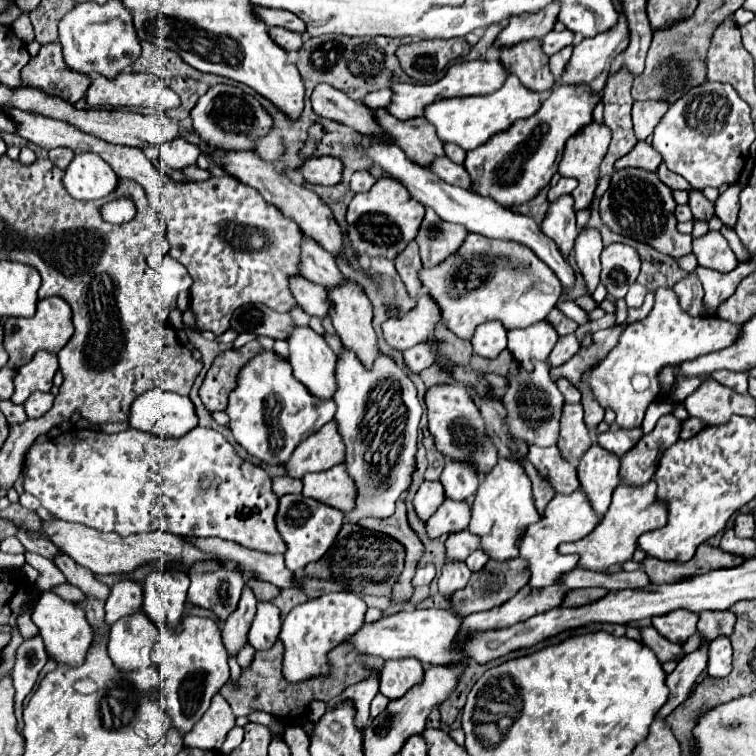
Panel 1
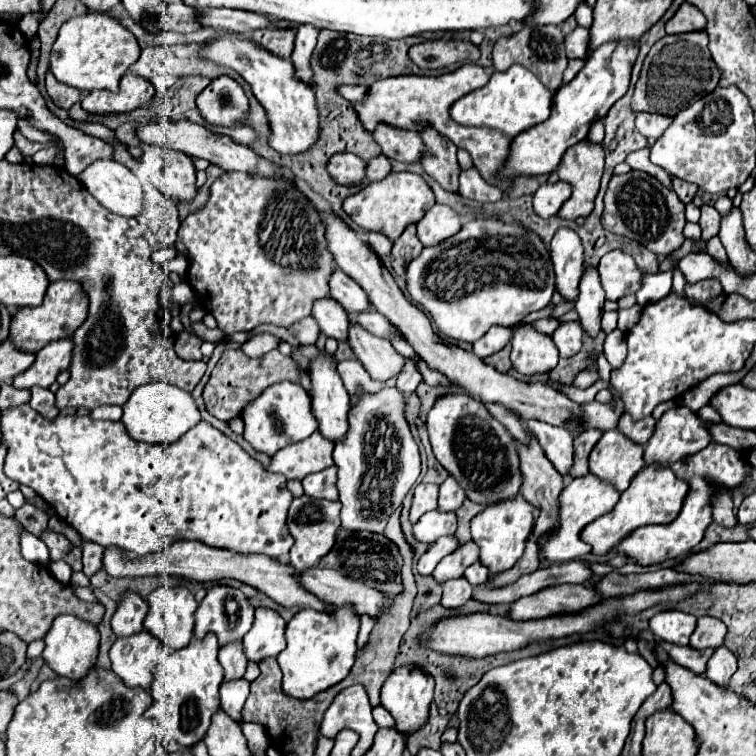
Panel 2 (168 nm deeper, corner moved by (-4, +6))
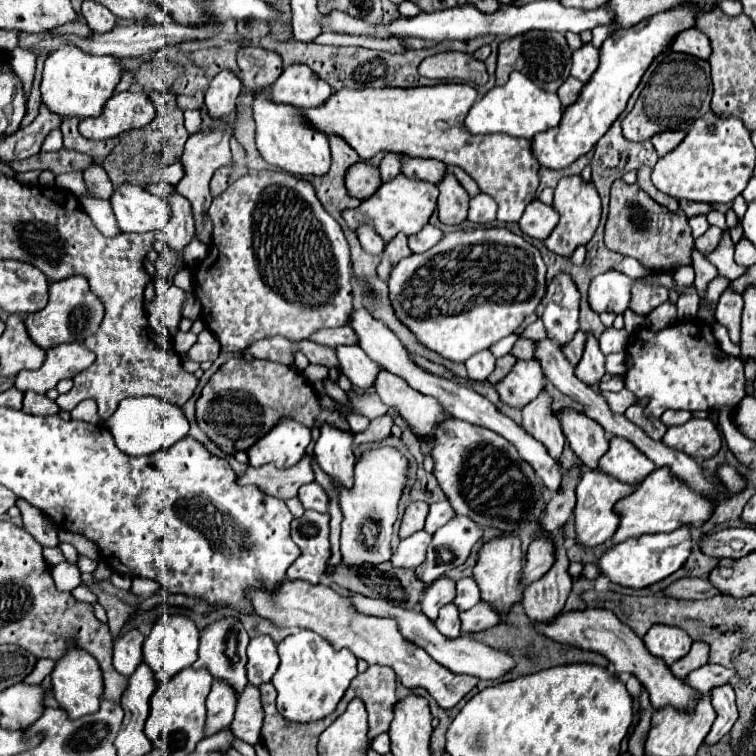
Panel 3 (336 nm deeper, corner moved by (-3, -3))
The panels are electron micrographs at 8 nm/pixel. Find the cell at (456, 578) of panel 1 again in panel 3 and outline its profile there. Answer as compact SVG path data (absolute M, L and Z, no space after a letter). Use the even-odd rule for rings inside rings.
M446 603L442 609L440 609L440 615L436 619L436 627L442 635L454 639L460 635L460 611L458 611L458 605L456 603Z

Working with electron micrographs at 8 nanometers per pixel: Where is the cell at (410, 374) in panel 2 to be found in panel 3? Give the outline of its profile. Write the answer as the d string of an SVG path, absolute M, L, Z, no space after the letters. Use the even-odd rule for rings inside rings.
M390 407L386 415L382 415L382 417L378 417L378 419L374 419L374 421L370 421L368 429L366 429L364 433L358 433L358 435L356 435L354 445L384 439L384 437L390 433L390 429L392 429L392 425L394 425L394 419L396 419L396 417L400 417L400 415L398 415L398 411L396 411L394 407Z

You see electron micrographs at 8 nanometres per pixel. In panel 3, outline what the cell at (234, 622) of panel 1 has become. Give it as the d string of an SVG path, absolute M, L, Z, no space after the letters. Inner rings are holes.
M214 679L212 683L212 691L208 695L206 707L208 707L208 721L206 721L206 735L218 733L220 729L224 729L234 715L234 707L236 707L236 695L234 695L234 687L228 687L226 681L222 679Z

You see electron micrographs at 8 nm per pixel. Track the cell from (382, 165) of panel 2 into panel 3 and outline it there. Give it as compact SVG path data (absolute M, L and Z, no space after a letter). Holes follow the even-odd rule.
M386 153L384 159L382 159L382 163L378 165L378 169L380 169L382 183L386 183L388 179L394 179L400 173L400 159L398 159L398 155Z

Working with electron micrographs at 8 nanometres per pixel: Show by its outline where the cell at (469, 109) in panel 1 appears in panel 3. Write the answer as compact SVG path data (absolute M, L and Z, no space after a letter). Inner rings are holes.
M514 71L506 85L490 89L480 101L474 103L470 113L464 119L464 125L470 133L506 133L512 137L532 139L536 133L548 131L560 123L562 105L556 93L536 87L526 75Z

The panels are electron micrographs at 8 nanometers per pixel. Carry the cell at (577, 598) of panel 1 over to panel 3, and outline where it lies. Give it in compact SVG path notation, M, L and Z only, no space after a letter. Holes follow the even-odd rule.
M682 577L662 591L662 595L676 599L708 599L716 593L718 591L708 583L708 579L700 579L700 577Z

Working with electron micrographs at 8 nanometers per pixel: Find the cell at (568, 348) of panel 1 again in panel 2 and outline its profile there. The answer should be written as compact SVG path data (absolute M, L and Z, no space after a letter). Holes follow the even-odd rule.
M565 322L551 334L551 338L559 350L559 356L571 358L581 350L581 338L583 338L581 324L579 322Z

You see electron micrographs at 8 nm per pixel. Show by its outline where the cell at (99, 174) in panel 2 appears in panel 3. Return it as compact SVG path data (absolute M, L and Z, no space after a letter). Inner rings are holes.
M132 183L118 185L110 197L110 205L118 229L128 233L162 231L166 219L170 219L170 207L162 197Z

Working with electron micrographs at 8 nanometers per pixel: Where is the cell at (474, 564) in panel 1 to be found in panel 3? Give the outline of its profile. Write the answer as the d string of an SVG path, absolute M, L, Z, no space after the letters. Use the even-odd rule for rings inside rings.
M464 577L456 583L456 599L454 603L458 603L458 609L460 611L466 611L470 607L474 607L478 601L480 601L480 591L478 591L478 585L474 583L472 577Z

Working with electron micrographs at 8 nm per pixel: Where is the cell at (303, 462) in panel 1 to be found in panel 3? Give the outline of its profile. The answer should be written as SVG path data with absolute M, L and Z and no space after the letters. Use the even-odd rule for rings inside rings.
M304 455L296 465L288 469L278 469L274 463L268 463L262 467L248 467L248 471L240 475L238 483L256 485L268 495L274 495L286 501L294 497L302 485L314 481L312 461L314 461L312 455Z

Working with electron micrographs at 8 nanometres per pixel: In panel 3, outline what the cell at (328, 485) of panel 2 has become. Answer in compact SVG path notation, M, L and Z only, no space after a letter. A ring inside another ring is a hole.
M318 483L302 485L300 491L298 491L298 499L302 501L302 505L306 509L314 509L314 511L320 511L320 513L328 511L328 495Z

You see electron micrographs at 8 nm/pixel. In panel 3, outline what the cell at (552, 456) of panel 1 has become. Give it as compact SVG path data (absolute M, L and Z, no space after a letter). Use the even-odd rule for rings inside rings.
M542 391L538 399L522 409L522 427L548 449L548 455L554 461L560 461L566 439L558 421L554 419L554 411L550 407L550 397L546 395L546 391Z

